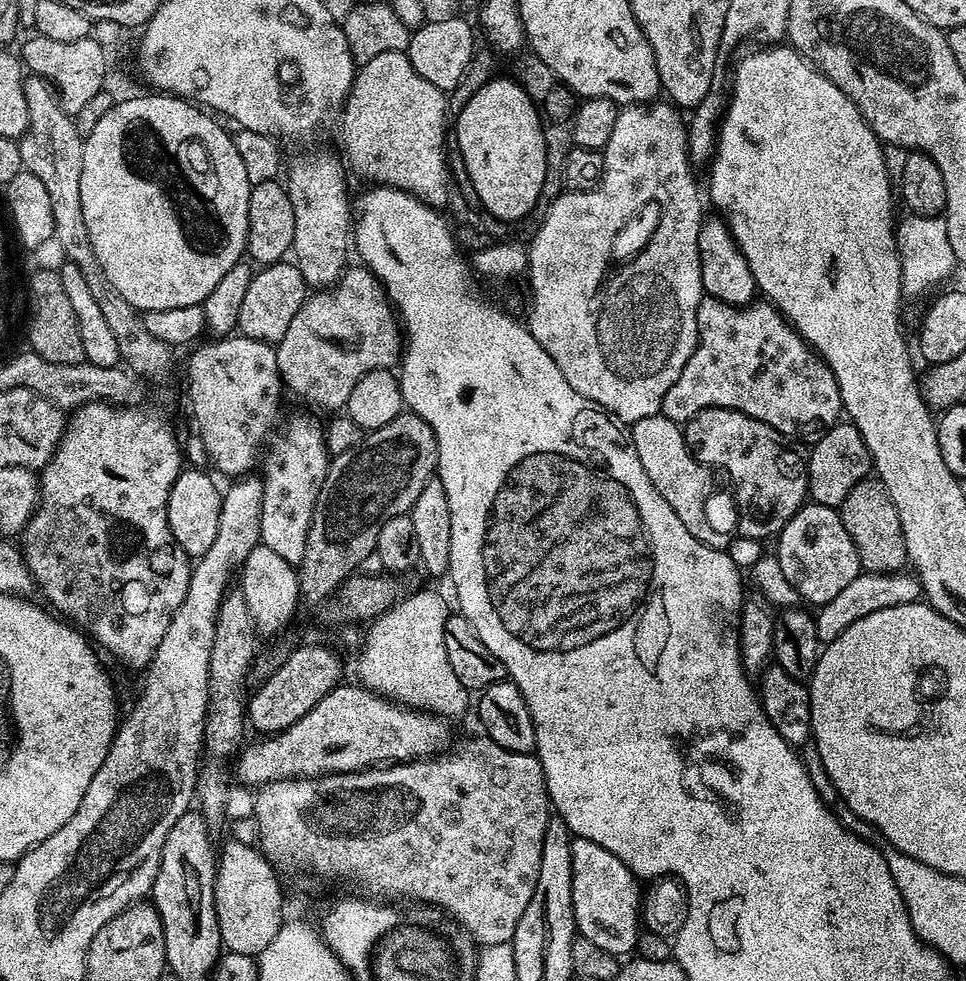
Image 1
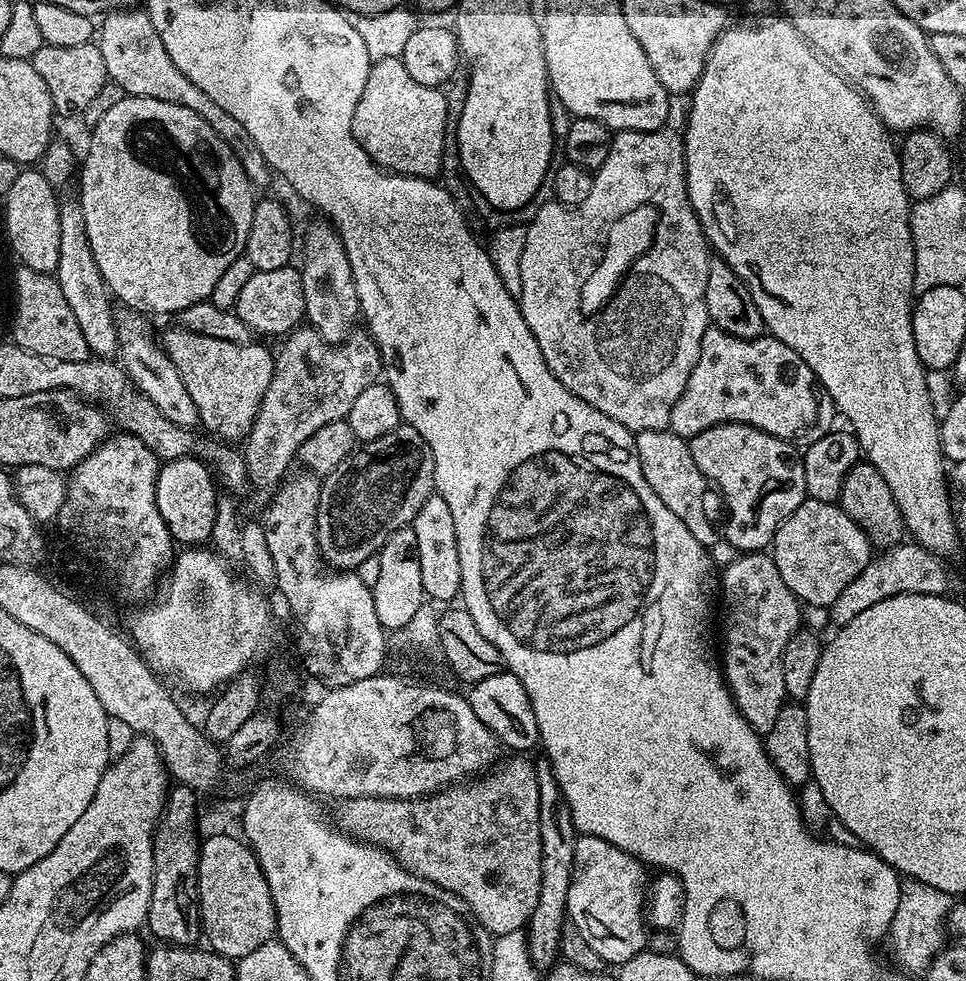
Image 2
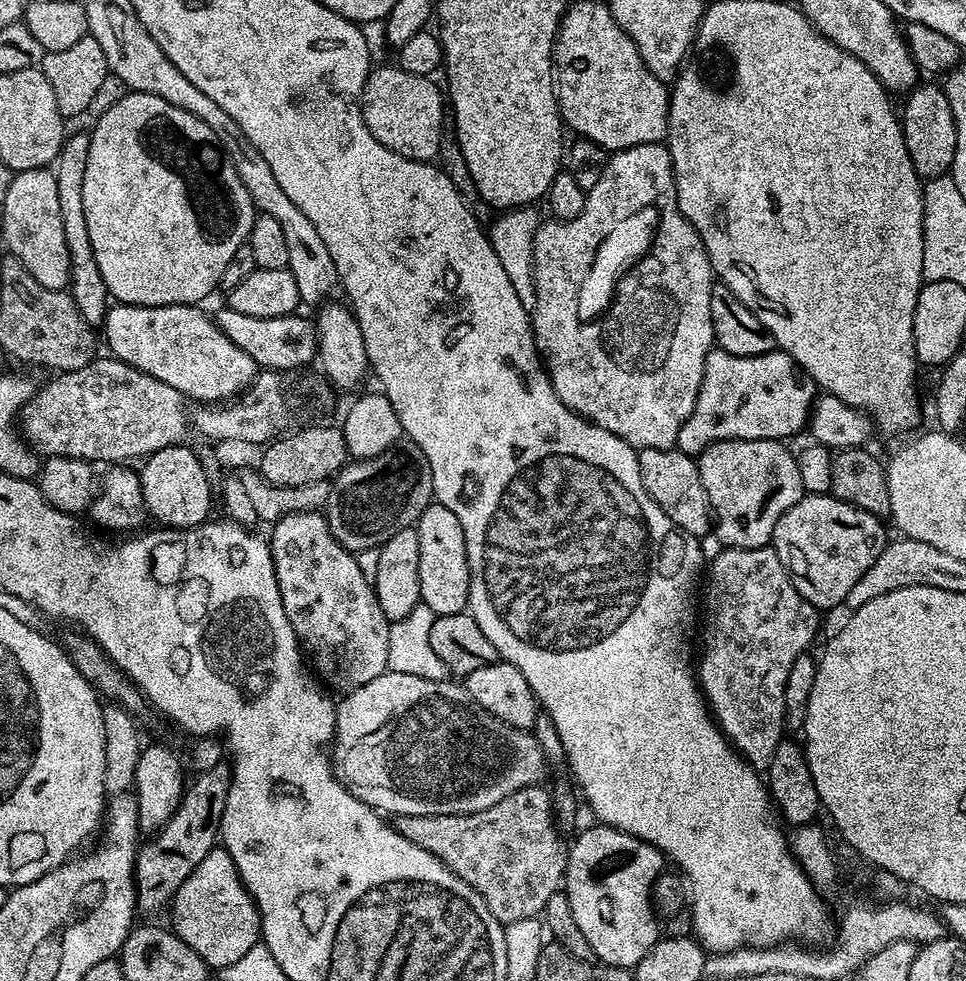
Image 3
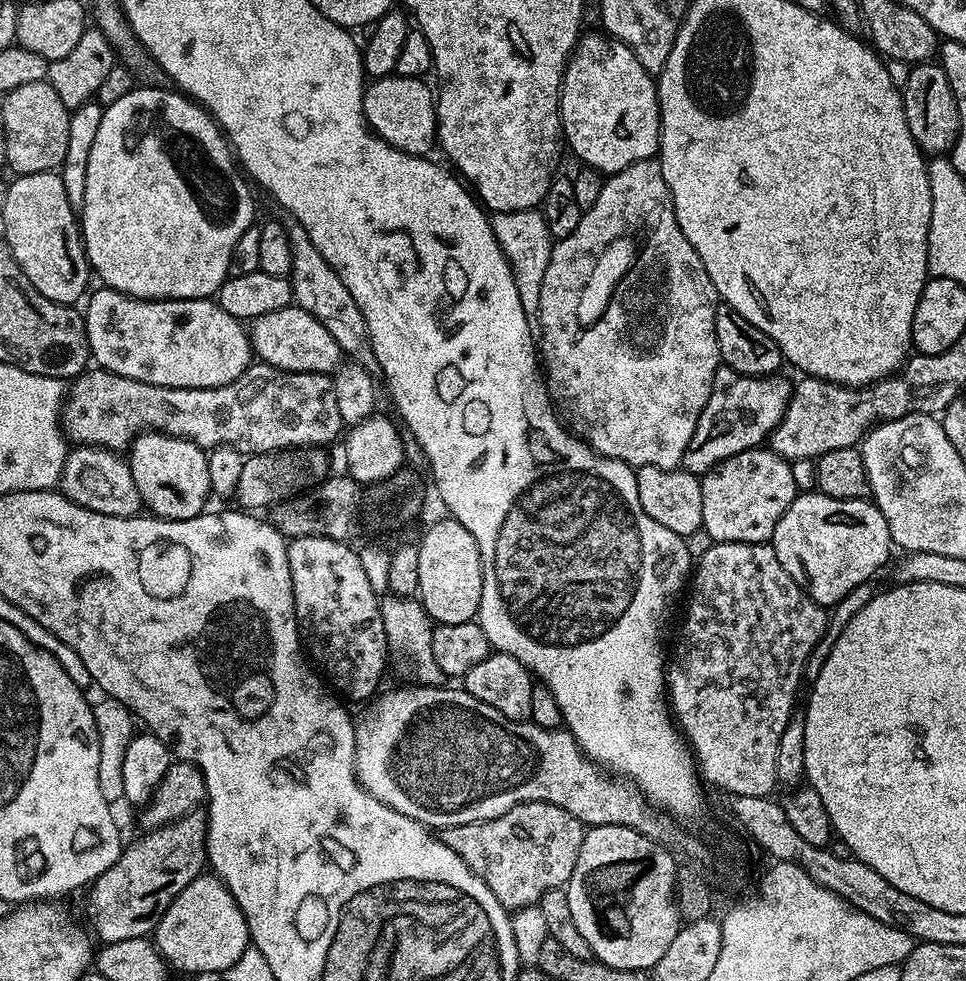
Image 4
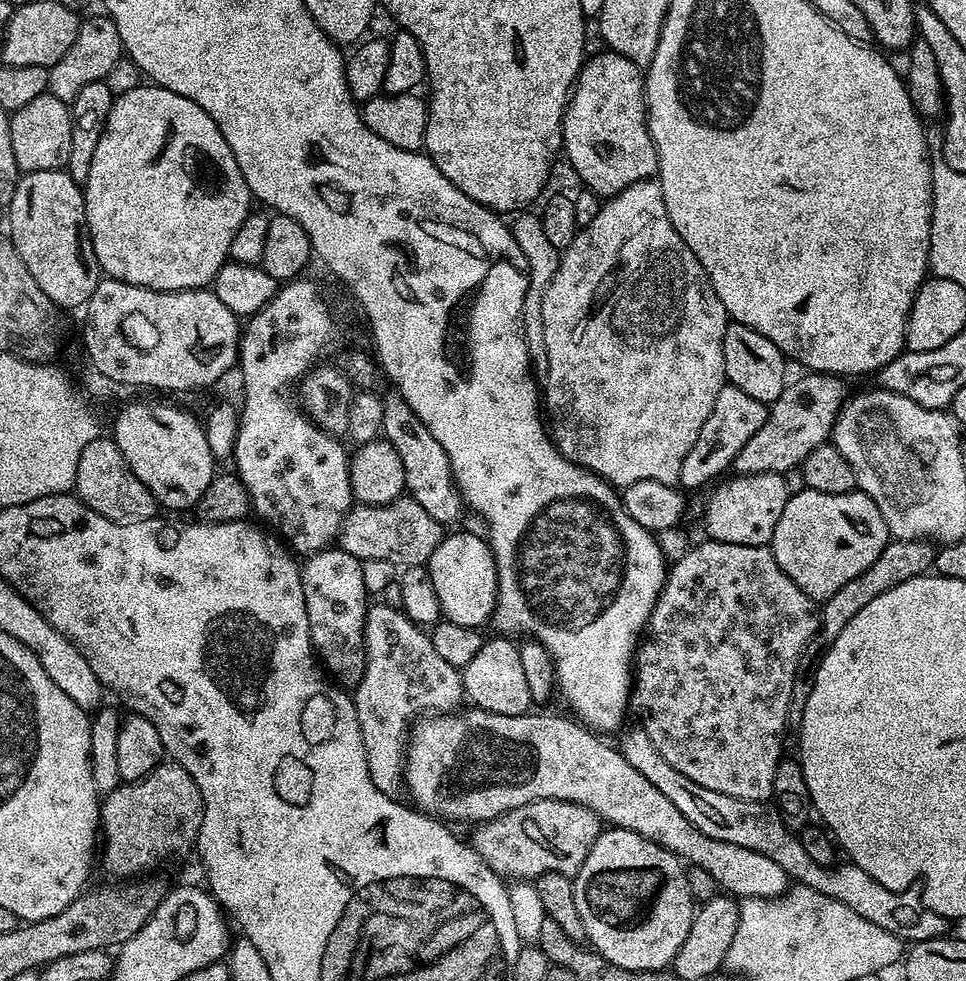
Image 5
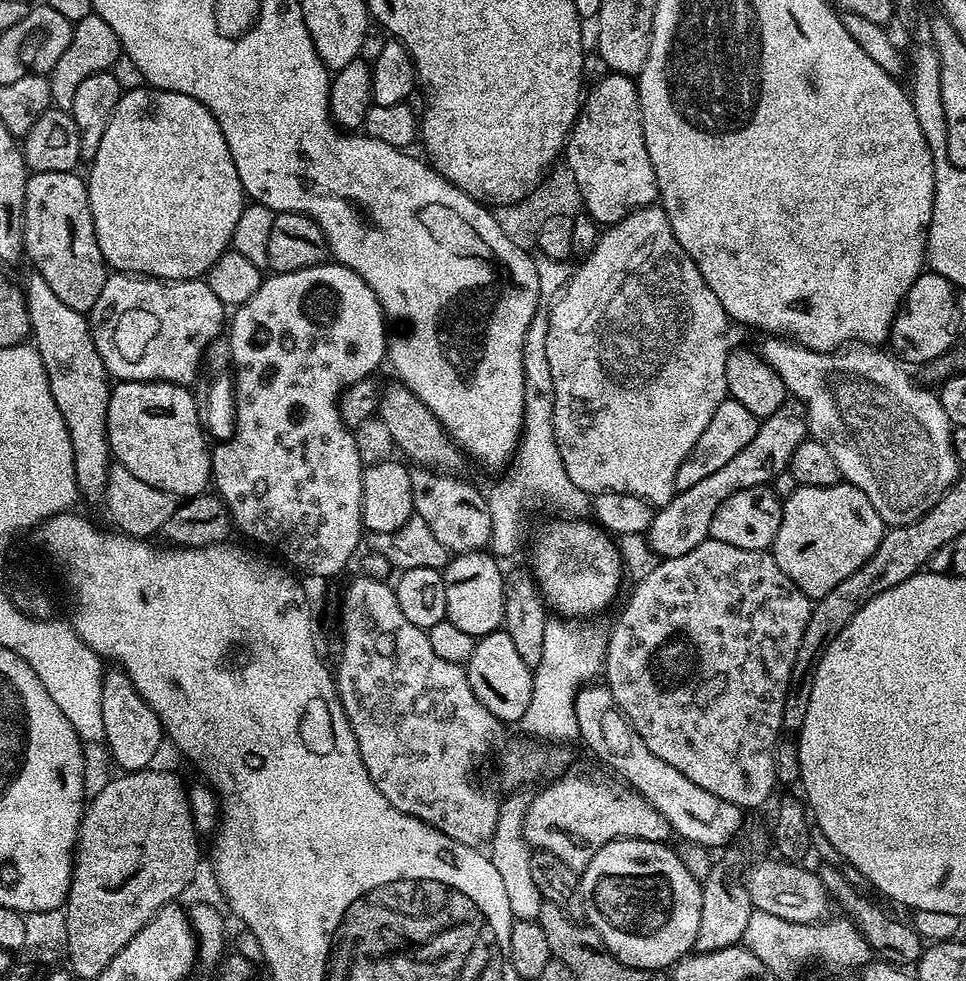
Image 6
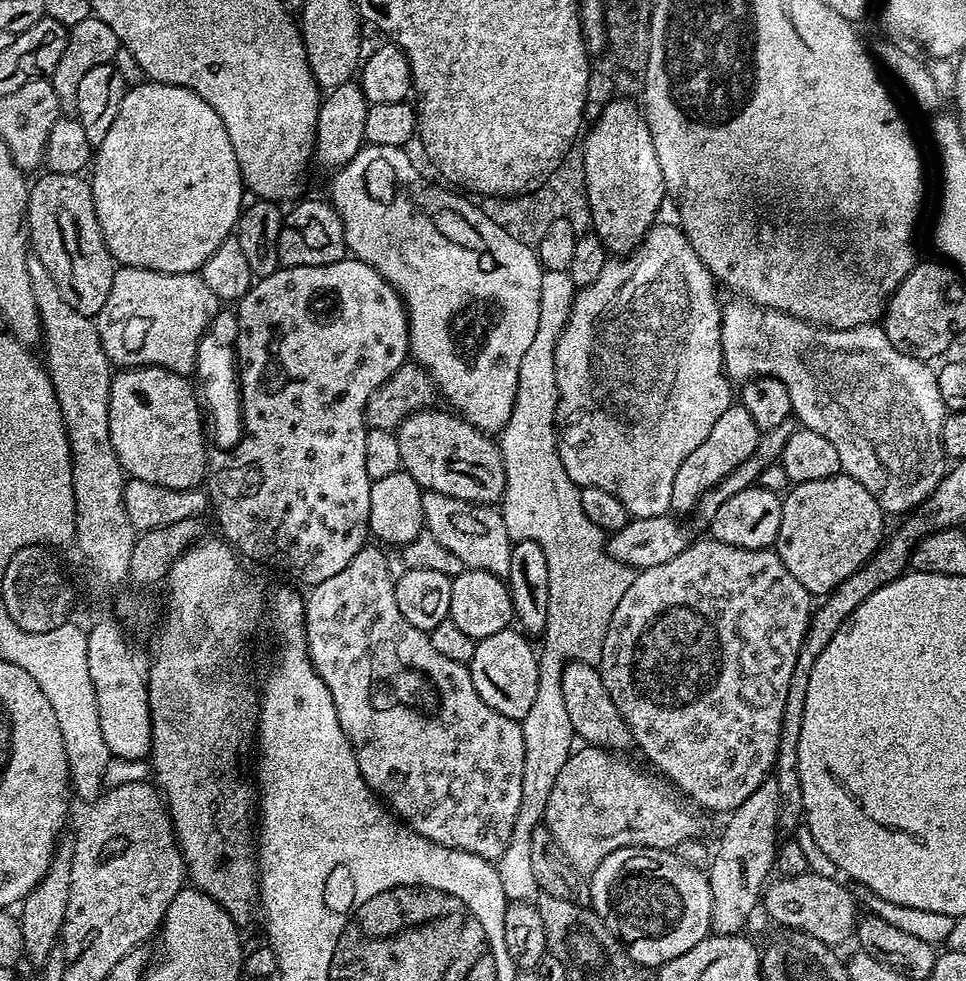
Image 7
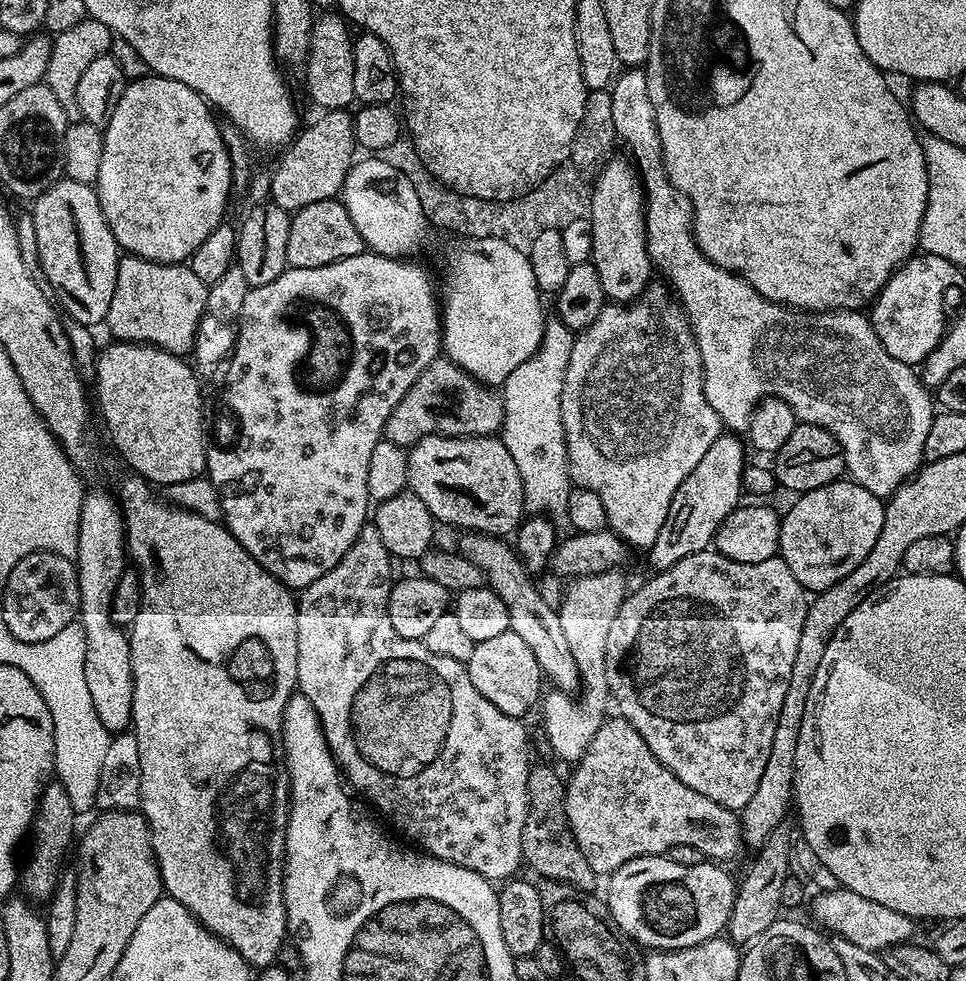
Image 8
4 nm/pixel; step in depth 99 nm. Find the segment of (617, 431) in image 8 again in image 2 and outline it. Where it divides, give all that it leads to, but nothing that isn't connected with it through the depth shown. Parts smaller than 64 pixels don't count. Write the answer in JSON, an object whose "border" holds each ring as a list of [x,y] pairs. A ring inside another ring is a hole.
{"border":[[[665,126],[649,132],[618,132],[611,137],[608,157],[594,172],[589,196],[580,204],[570,205],[553,202],[542,206],[542,210],[538,210],[538,215],[534,217],[534,222],[526,225],[526,246],[522,246],[522,290],[518,297],[520,313],[522,318],[526,318],[526,326],[530,326],[530,334],[534,334],[534,338],[538,342],[538,350],[542,350],[542,358],[546,358],[546,366],[550,366],[554,378],[558,378],[558,382],[562,382],[562,386],[566,386],[566,390],[570,390],[578,398],[582,398],[582,402],[594,406],[594,410],[606,414],[606,418],[614,418],[614,422],[626,426],[634,434],[646,430],[662,430],[668,428],[670,410],[674,410],[674,402],[678,402],[678,398],[682,398],[682,390],[686,390],[690,370],[694,370],[700,357],[702,334],[706,334],[706,330],[710,327],[708,311],[706,310],[706,274],[708,273],[709,259],[710,245],[708,239],[704,237],[704,231],[694,214],[692,203],[688,197],[683,135],[677,129],[675,132],[672,126]],[[642,198],[654,198],[652,202],[664,202],[666,216],[676,218],[678,226],[672,226],[672,242],[664,242],[664,258],[644,258],[644,260],[640,260],[640,264],[628,264],[624,268],[624,272],[620,272],[608,300],[600,308],[578,310],[578,300],[576,300],[578,288],[580,288],[582,280],[588,276],[594,260],[604,254],[608,226],[622,212],[636,206],[638,200],[642,200]]]}

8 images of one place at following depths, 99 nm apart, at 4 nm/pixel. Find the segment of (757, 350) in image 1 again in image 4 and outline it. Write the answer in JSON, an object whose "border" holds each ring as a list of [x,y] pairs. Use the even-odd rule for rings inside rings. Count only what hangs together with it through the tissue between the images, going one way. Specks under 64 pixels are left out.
{"border":[[[719,368],[714,374],[710,398],[698,418],[698,426],[694,426],[694,438],[690,438],[690,446],[686,446],[684,471],[701,477],[726,458],[742,454],[742,450],[761,447],[778,422],[782,422],[782,414],[786,414],[793,385],[787,384],[782,377],[780,374],[763,378],[743,376],[732,368]]]}

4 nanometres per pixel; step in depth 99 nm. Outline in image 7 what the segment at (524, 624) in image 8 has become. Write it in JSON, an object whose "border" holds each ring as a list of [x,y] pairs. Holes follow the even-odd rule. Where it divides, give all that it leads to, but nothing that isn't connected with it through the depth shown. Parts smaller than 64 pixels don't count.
{"border":[[[424,492],[422,510],[425,529],[446,550],[457,555],[465,568],[481,568],[495,576],[507,577],[514,542],[506,534],[506,522],[495,507],[471,504],[462,498],[450,498],[437,492]],[[569,662],[564,665],[562,674],[562,699],[566,701],[566,714],[570,714],[570,726],[577,737],[580,736],[585,745],[602,748],[617,754],[623,748],[632,748],[634,741],[628,724],[622,718],[618,706],[614,706],[614,698],[606,690],[599,671],[593,665]]]}

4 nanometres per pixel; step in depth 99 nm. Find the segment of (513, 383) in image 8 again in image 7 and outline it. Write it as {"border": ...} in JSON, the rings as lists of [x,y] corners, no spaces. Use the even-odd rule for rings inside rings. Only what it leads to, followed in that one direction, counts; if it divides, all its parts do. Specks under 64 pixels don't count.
{"border":[[[545,272],[538,306],[538,330],[518,366],[514,410],[498,436],[506,474],[498,511],[506,522],[506,534],[513,542],[538,542],[546,554],[548,571],[548,609],[542,633],[544,652],[542,648],[538,656],[538,694],[534,694],[534,706],[530,706],[530,714],[526,714],[520,726],[524,739],[521,802],[514,818],[514,830],[510,830],[510,842],[506,842],[506,850],[502,850],[500,859],[495,861],[505,898],[517,904],[541,899],[530,858],[532,833],[537,831],[543,819],[550,790],[554,790],[562,766],[566,766],[574,751],[570,714],[566,714],[566,701],[562,699],[564,665],[569,662],[595,665],[599,661],[610,618],[637,574],[637,569],[620,564],[608,555],[606,534],[586,518],[580,488],[570,474],[566,474],[556,445],[556,407],[560,391],[554,370],[554,350],[577,291],[567,272]]]}

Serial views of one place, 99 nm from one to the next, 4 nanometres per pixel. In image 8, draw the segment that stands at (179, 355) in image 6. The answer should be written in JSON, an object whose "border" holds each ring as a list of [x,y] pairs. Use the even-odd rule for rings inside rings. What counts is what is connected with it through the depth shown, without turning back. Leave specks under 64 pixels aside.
{"border":[[[121,255],[106,328],[120,342],[153,344],[155,348],[177,354],[191,353],[208,304],[208,289],[209,285],[204,284],[187,263],[159,264],[141,256]]]}

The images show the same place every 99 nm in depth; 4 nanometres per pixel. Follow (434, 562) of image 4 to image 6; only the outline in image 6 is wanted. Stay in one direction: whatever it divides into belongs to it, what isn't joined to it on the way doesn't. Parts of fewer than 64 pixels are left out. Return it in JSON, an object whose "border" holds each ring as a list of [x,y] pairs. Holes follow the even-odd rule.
{"border":[[[487,551],[462,552],[453,555],[448,564],[442,569],[444,574],[444,585],[446,586],[446,618],[454,622],[454,626],[460,627],[465,634],[474,637],[488,636],[491,632],[497,631],[504,622],[504,581],[505,573],[500,573],[496,560],[487,556]]]}

